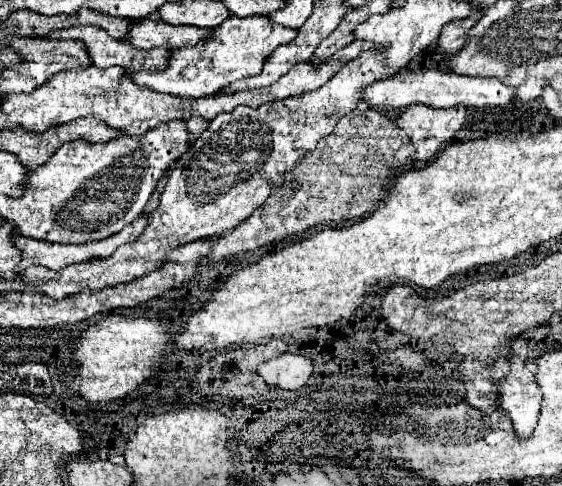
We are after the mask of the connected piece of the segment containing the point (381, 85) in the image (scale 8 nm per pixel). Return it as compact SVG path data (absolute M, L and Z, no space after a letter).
M400 70L396 76L378 80L364 90L364 102L368 106L380 108L406 108L412 104L426 104L434 108L452 108L452 106L506 106L514 100L514 88L504 86L496 78L472 78L472 76L458 76L452 72L442 70L418 70L412 72Z

